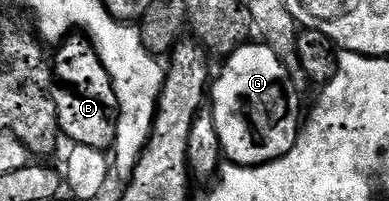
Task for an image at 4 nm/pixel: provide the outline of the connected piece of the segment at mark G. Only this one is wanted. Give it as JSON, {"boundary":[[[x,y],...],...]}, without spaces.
{"boundary":[[[244,44],[238,46],[232,54],[226,55],[225,61],[227,62],[223,66],[223,71],[219,74],[219,79],[214,79],[213,85],[209,90],[209,110],[211,106],[211,114],[213,117],[213,125],[217,128],[217,136],[219,137],[219,143],[223,149],[223,158],[228,163],[236,166],[263,166],[267,162],[277,160],[281,156],[285,156],[285,152],[289,152],[289,148],[293,148],[293,144],[297,140],[299,131],[301,129],[301,114],[299,118],[299,102],[291,95],[291,82],[292,79],[289,77],[287,67],[283,65],[283,61],[277,56],[277,52],[273,52],[273,48],[262,44]]]}

